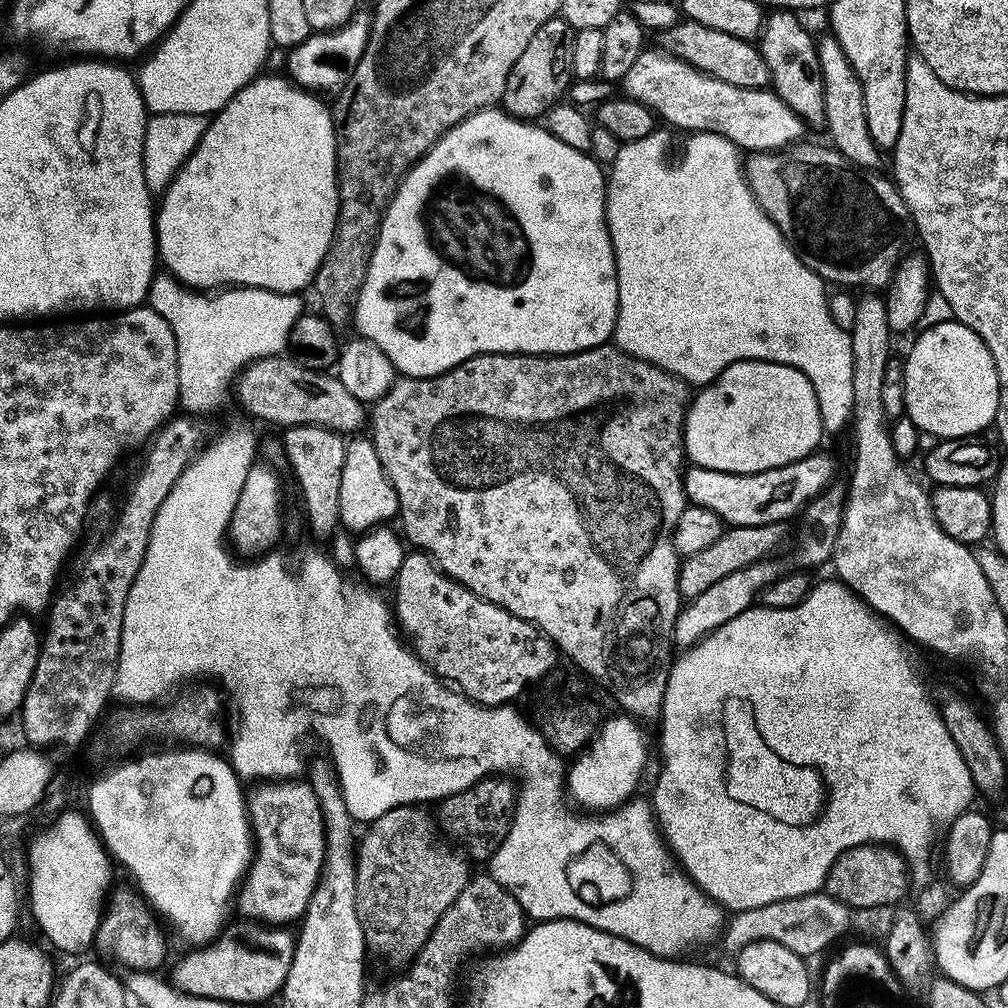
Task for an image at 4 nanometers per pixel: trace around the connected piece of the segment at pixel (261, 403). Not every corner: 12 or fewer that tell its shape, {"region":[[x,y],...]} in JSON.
{"region":[[288,354],[250,360],[234,396],[280,430],[356,434],[365,401]]}

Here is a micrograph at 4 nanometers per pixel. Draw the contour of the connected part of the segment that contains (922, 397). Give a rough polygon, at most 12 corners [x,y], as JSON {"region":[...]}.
{"region":[[925,328],[904,358],[905,417],[933,439],[995,423],[980,335]]}

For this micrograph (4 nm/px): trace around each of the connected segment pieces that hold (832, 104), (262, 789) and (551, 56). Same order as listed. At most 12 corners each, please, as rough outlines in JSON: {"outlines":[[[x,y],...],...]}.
{"outlines":[[[835,36],[819,37],[826,132],[859,168],[882,152],[862,82]],[[307,779],[247,793],[245,921],[303,917],[324,860]],[[538,26],[506,78],[503,111],[536,122],[574,84],[576,32]]]}

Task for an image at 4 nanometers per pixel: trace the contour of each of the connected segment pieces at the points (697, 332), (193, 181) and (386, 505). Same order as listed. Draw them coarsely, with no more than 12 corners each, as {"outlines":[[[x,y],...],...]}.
{"outlines":[[[663,130],[606,172],[614,343],[689,386],[802,370],[849,427],[825,281],[735,144]],[[261,74],[154,212],[193,290],[303,293],[340,209],[323,99]],[[349,439],[340,523],[363,534],[400,511],[371,439]]]}

